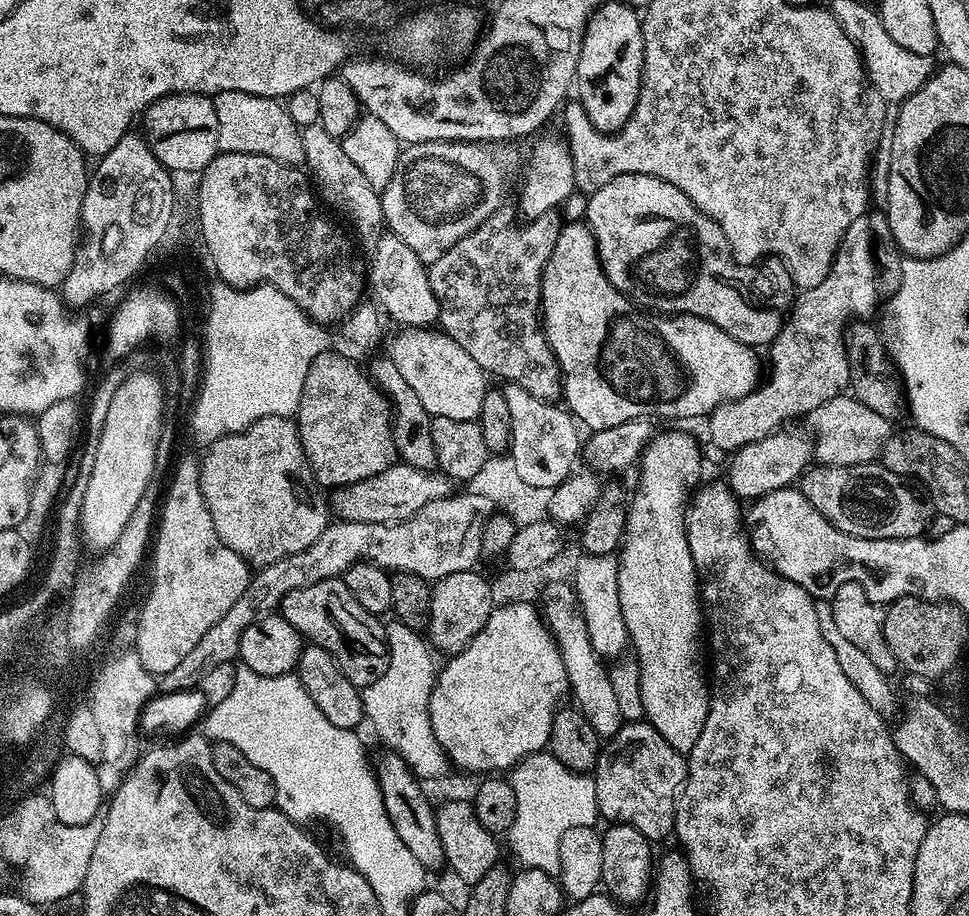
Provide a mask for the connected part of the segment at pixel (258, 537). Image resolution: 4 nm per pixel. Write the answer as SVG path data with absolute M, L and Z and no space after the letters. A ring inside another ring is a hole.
M286 416L258 418L244 432L221 436L207 445L208 453L200 464L200 489L210 510L214 530L221 542L237 552L253 569L306 550L318 542L330 523L330 508L312 479L312 468L302 450L295 419Z

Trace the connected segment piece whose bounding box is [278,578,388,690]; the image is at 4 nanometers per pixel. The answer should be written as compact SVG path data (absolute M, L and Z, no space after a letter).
M343 579L323 580L314 582L314 586L302 586L298 590L290 590L282 598L278 612L286 618L286 622L290 622L290 626L294 626L294 630L298 630L300 637L308 644L322 646L322 650L330 653L336 665L342 670L342 674L350 678L355 688L361 690L368 688L374 682L378 682L382 674L386 674L388 637L385 625L383 623L380 625L381 621L377 617L371 616L369 612L362 610L362 606L358 606L358 602L354 602L354 594L346 590Z

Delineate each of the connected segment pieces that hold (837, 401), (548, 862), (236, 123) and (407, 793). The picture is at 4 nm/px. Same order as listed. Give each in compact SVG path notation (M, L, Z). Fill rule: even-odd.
M841 394L830 398L830 402L822 402L822 406L818 406L814 411L808 413L806 423L812 427L810 436L814 441L815 459L821 465L829 468L845 468L855 464L873 463L883 453L884 443L894 432L893 421L882 418L882 414L874 414L874 410L870 410L870 406L862 406L862 402L858 402L851 394Z
M541 750L511 769L510 783L518 802L518 814L506 840L520 863L519 867L559 873L562 834L574 826L591 828L600 816L595 779L582 772L571 772L551 752Z
M217 92L212 96L214 114L218 114L220 152L262 154L289 166L304 164L302 129L295 124L287 107L279 99L245 92Z
M391 750L381 753L377 760L375 757L374 771L382 794L382 806L386 806L386 814L398 838L402 838L402 843L408 847L410 854L414 854L414 858L418 858L418 862L422 862L426 870L441 867L444 864L444 851L436 829L434 804L428 801L427 794L420 789L421 781L409 770L407 762L398 753Z

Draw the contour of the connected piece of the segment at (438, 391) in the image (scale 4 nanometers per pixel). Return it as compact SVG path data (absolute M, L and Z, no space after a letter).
M404 328L392 340L390 359L402 373L402 378L418 394L429 416L476 420L482 410L482 398L488 393L489 381L478 362L454 342L443 330L427 328Z

